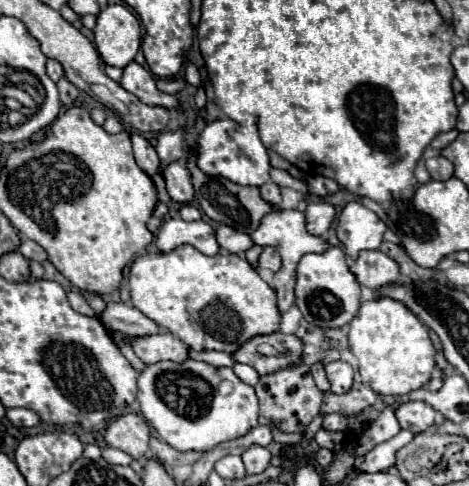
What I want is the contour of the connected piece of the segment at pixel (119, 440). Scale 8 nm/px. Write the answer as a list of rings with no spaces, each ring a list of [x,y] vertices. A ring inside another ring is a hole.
[[[126,413],[106,427],[104,439],[110,447],[126,451],[134,459],[144,459],[150,449],[150,425],[140,413]]]

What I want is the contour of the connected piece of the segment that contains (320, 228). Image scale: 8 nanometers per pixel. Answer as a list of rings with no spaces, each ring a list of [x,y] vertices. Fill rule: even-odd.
[[[318,201],[318,203],[310,203],[306,207],[304,215],[306,215],[306,227],[308,227],[308,231],[314,233],[314,235],[324,235],[330,229],[332,221],[334,221],[336,209],[330,203]]]

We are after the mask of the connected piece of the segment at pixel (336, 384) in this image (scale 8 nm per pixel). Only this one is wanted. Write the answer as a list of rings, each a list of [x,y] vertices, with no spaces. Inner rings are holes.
[[[332,361],[326,365],[326,377],[332,393],[346,393],[354,381],[354,369],[346,361]]]

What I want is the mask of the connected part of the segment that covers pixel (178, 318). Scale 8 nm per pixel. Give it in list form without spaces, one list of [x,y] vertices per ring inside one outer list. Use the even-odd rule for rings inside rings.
[[[182,245],[172,253],[150,251],[138,257],[130,267],[128,287],[130,299],[136,309],[156,321],[160,327],[166,327],[172,335],[182,339],[194,351],[212,349],[234,355],[234,349],[250,341],[250,337],[276,333],[282,321],[282,311],[278,307],[274,289],[258,275],[258,271],[244,257],[238,257],[234,253],[218,253],[214,257],[208,257],[192,245]]]

